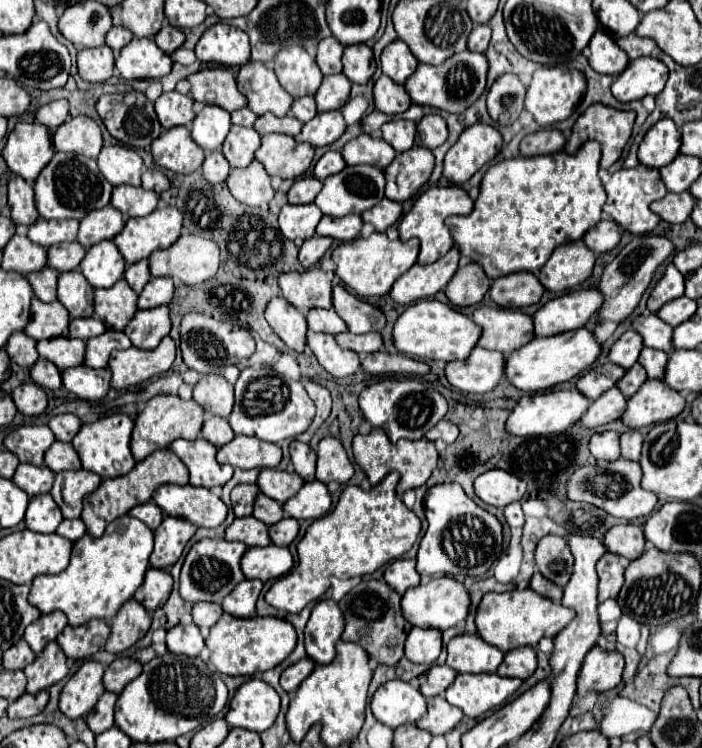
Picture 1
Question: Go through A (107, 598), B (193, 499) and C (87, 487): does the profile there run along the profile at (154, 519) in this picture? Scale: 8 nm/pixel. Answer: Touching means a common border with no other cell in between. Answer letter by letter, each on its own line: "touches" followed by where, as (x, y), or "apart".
A: touches (141, 521)
B: touches (158, 506)
C: apart

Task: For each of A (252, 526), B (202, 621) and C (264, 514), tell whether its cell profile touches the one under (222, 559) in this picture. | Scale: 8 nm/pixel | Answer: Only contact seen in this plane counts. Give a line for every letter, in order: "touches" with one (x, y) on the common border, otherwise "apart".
A: touches (236, 541)
B: touches (208, 601)
C: apart

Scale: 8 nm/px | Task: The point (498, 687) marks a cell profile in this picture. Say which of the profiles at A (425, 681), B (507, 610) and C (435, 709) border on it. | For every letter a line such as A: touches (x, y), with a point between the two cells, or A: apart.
A: touches (450, 683)
B: apart
C: touches (453, 704)

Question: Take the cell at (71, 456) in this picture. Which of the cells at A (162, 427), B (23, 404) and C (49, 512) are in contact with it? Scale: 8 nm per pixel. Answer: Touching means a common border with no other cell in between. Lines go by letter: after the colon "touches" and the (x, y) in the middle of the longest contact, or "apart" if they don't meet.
A: apart
B: apart
C: apart

